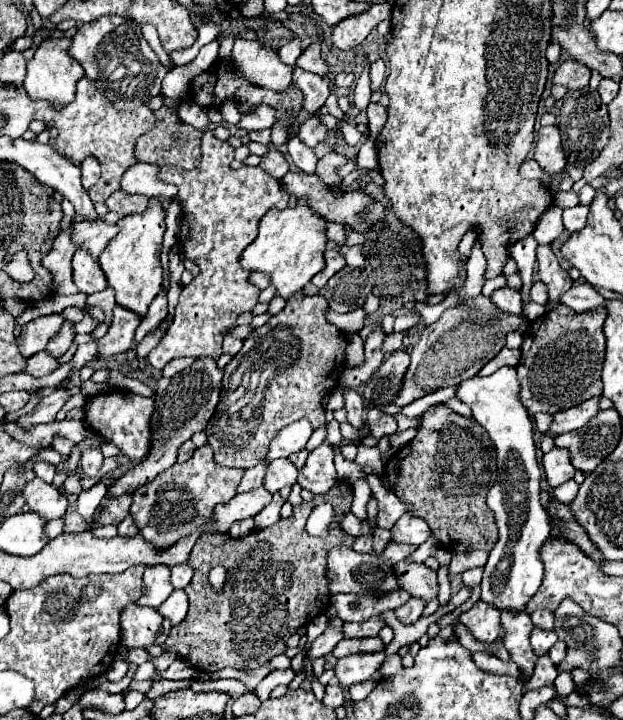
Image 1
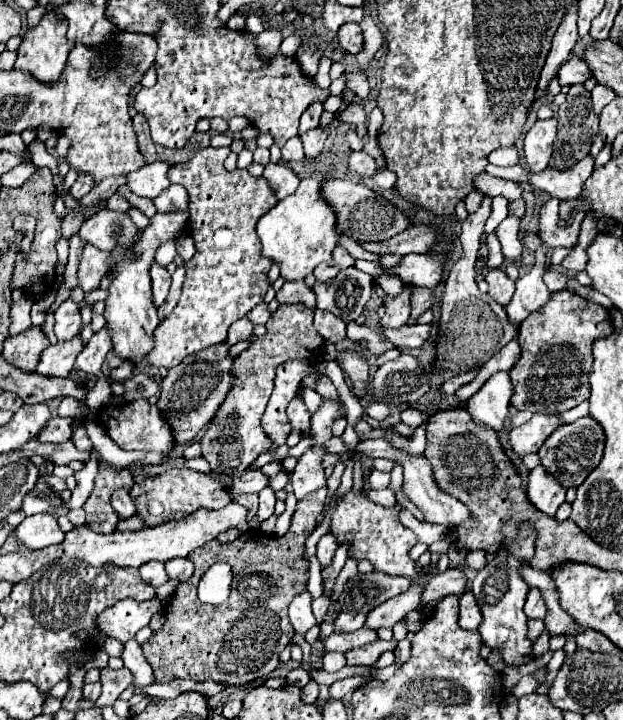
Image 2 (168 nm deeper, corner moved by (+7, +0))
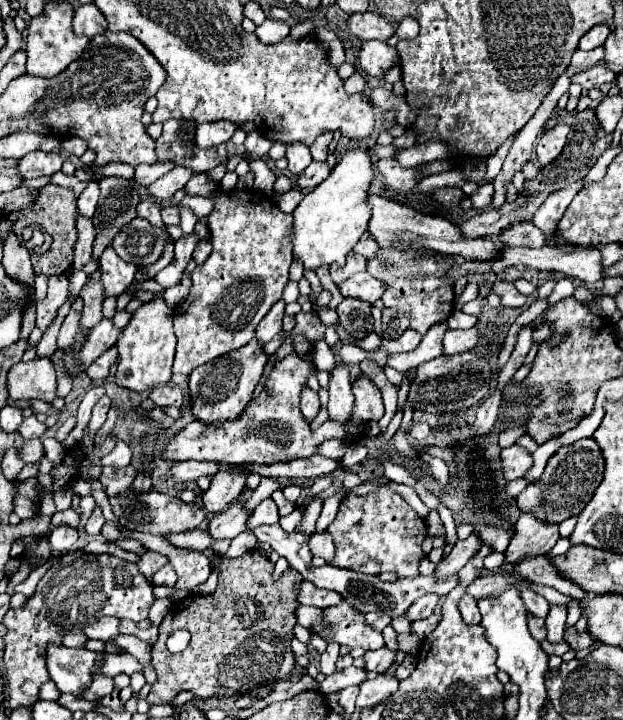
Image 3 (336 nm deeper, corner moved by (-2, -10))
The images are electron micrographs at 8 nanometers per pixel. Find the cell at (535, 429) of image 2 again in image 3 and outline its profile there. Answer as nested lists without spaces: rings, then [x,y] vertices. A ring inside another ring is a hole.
[[[511,445],[507,449],[501,449],[501,471],[507,481],[523,477],[531,469],[531,465],[533,459],[521,445]]]

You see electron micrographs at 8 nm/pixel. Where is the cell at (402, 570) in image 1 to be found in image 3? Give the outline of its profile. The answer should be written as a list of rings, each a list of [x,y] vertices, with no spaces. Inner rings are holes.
[[[379,487],[367,495],[347,495],[327,531],[335,541],[335,557],[331,559],[333,567],[365,575],[379,575],[383,571],[393,571],[399,577],[419,575],[417,567],[425,557],[421,543],[427,537],[427,525],[393,489]]]

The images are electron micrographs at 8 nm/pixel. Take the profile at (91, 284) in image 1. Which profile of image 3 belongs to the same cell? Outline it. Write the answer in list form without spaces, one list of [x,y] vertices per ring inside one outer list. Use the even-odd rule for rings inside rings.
[[[107,247],[101,255],[101,279],[105,285],[105,295],[121,295],[129,289],[135,279],[137,265],[119,259],[113,247]]]

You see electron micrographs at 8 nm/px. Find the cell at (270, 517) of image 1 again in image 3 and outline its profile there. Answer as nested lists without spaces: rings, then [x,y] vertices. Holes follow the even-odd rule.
[[[265,499],[259,507],[255,507],[255,511],[251,513],[251,517],[247,519],[247,529],[257,529],[261,525],[273,525],[279,521],[279,513],[277,513],[277,505],[273,503],[273,499]]]

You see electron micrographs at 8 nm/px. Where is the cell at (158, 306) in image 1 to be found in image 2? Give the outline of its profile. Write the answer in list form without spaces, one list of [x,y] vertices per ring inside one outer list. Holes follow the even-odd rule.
[[[152,263],[150,269],[150,277],[152,277],[152,291],[154,291],[154,305],[160,307],[168,295],[170,289],[170,275],[166,273],[166,267],[160,267],[156,263]]]

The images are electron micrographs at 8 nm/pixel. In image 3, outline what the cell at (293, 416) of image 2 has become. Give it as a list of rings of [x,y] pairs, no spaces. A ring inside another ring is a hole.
[[[305,385],[303,391],[301,391],[301,413],[305,415],[305,419],[313,421],[317,411],[319,411],[319,407],[321,407],[319,395],[309,385]]]

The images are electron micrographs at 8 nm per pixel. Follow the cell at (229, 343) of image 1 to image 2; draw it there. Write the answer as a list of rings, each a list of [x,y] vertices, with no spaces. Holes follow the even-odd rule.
[[[242,317],[242,319],[238,319],[232,327],[230,327],[230,331],[228,331],[228,345],[236,345],[236,343],[240,343],[240,341],[244,341],[244,339],[248,339],[250,335],[252,335],[252,323],[246,319],[246,317]]]

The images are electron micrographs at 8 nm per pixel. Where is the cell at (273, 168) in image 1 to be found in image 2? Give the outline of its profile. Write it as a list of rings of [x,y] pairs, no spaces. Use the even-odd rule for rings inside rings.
[[[268,163],[262,177],[270,183],[270,189],[276,193],[278,199],[292,195],[300,183],[300,179],[282,163]]]

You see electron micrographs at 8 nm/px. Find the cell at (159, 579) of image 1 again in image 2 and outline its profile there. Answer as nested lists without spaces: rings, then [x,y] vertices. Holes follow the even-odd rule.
[[[148,561],[138,571],[140,571],[140,577],[146,583],[150,583],[154,589],[158,589],[160,585],[164,585],[168,581],[168,575],[164,571],[164,563],[160,563],[160,561]]]

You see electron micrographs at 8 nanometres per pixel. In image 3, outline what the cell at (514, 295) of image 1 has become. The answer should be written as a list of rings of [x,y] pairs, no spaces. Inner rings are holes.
[[[497,279],[493,283],[493,293],[499,295],[501,305],[503,307],[525,307],[527,305],[527,297],[521,295],[513,283],[505,281],[505,279]]]

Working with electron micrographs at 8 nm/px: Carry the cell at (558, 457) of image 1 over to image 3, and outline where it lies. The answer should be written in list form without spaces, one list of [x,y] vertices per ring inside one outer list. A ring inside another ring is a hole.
[[[521,515],[515,523],[515,537],[505,549],[505,561],[515,565],[525,559],[547,555],[557,539],[559,527],[545,527],[545,523],[537,523],[537,519],[529,519],[529,515]]]

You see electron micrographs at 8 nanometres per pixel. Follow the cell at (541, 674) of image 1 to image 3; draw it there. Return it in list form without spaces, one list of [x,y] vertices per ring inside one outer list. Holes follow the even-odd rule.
[[[551,605],[549,607],[549,615],[545,617],[547,641],[551,641],[551,643],[559,643],[561,641],[561,635],[565,631],[565,617],[567,617],[565,605]]]

